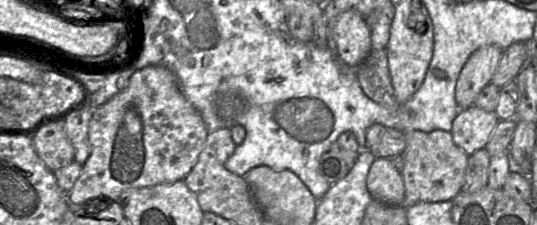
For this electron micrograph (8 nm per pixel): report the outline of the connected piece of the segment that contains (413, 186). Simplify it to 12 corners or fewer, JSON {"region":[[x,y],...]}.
{"region":[[407,130],[408,208],[452,201],[469,155],[449,131]]}

